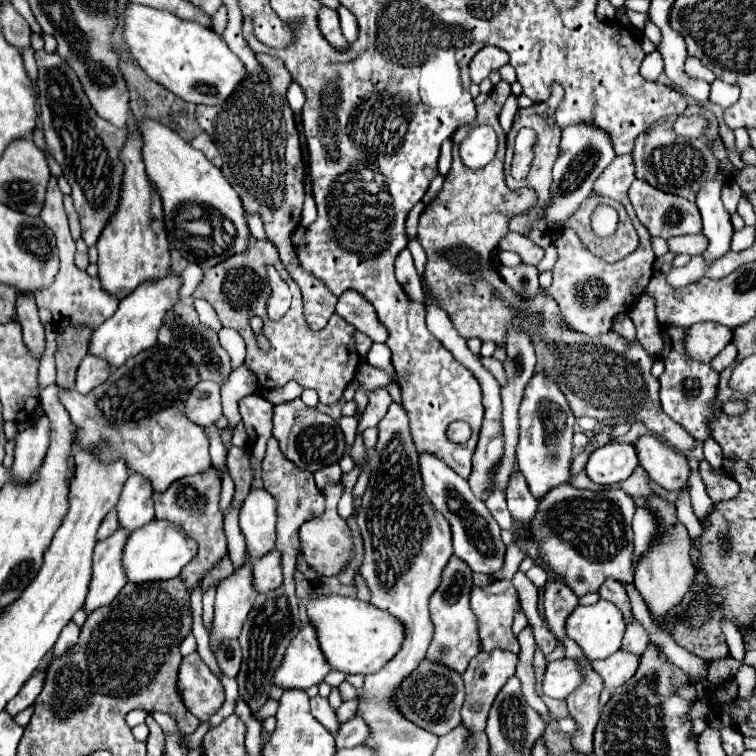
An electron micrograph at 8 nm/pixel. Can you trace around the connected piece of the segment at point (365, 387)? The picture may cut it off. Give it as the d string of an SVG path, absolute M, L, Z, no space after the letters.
M361 363L361 365L359 365L355 379L359 381L359 389L355 391L355 397L353 397L353 399L357 401L357 405L359 405L361 411L365 409L367 397L369 397L371 391L381 389L381 387L385 387L385 385L391 383L391 377L389 377L387 373L381 373L379 369L369 367L367 363Z

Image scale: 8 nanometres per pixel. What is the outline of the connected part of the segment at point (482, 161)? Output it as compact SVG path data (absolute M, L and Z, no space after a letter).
M487 125L475 127L471 135L459 146L460 157L465 165L487 165L497 151L495 131Z

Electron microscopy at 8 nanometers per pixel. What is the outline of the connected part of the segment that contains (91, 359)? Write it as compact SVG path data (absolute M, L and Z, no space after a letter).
M87 353L77 369L75 389L79 393L89 393L109 377L109 363L103 357Z

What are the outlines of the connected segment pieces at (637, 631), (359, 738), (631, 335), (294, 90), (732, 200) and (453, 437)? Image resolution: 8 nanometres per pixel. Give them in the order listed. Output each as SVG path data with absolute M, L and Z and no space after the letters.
M631 617L631 621L627 623L627 631L625 631L621 647L631 653L641 655L647 649L647 643L649 643L649 635L647 635L643 623L639 623L635 617Z
M355 715L353 719L345 721L341 725L341 733L337 733L335 741L337 741L337 747L355 747L355 745L361 745L367 737L369 737L369 725L365 723L365 719L361 715Z
M627 313L615 317L615 321L613 321L613 331L617 331L617 333L619 333L621 337L625 337L625 339L635 339L635 327L633 327L633 321L629 319Z
M292 82L287 90L286 98L293 113L300 113L305 102L305 95L302 88Z
M729 181L729 183L725 183L725 185L723 185L721 201L723 201L725 211L727 211L729 215L733 215L733 213L737 211L737 203L739 203L741 195L743 195L743 193L741 193L741 189L739 189L739 185L737 185L735 181Z
M456 421L449 425L447 437L451 442L465 443L471 435L471 428L464 421Z

